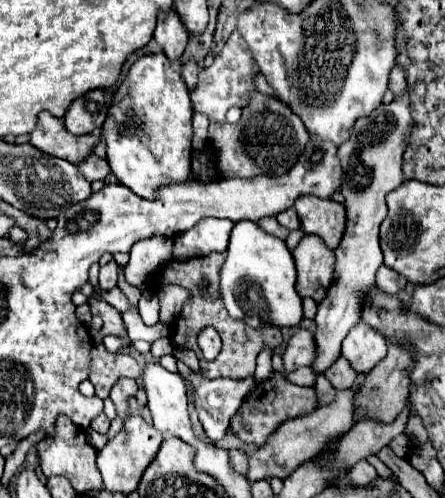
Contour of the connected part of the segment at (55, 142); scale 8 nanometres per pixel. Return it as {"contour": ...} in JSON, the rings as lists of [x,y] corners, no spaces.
{"contour":[[[42,111],[38,115],[38,125],[30,135],[30,143],[48,155],[78,165],[100,143],[100,131],[76,137],[64,129],[64,123],[58,117],[52,117],[48,111]]]}

